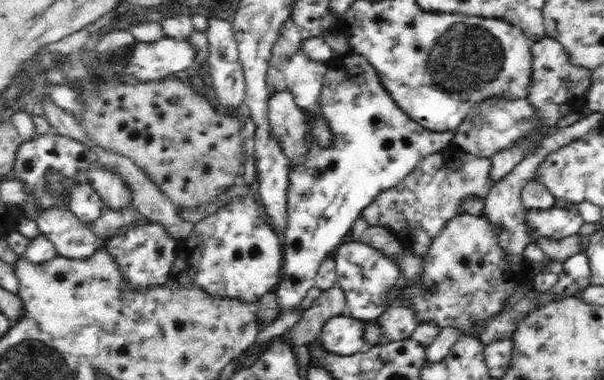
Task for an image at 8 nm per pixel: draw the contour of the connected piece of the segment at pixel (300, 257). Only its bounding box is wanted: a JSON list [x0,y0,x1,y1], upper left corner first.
[269,53,454,321]

